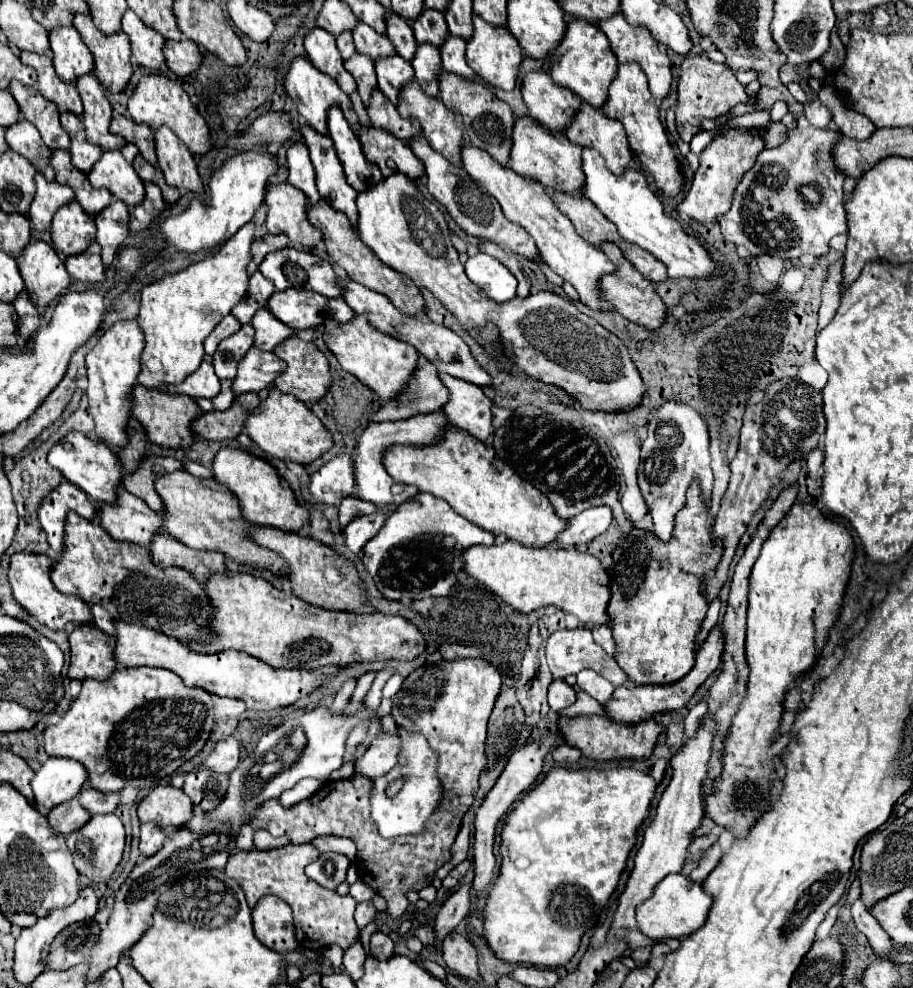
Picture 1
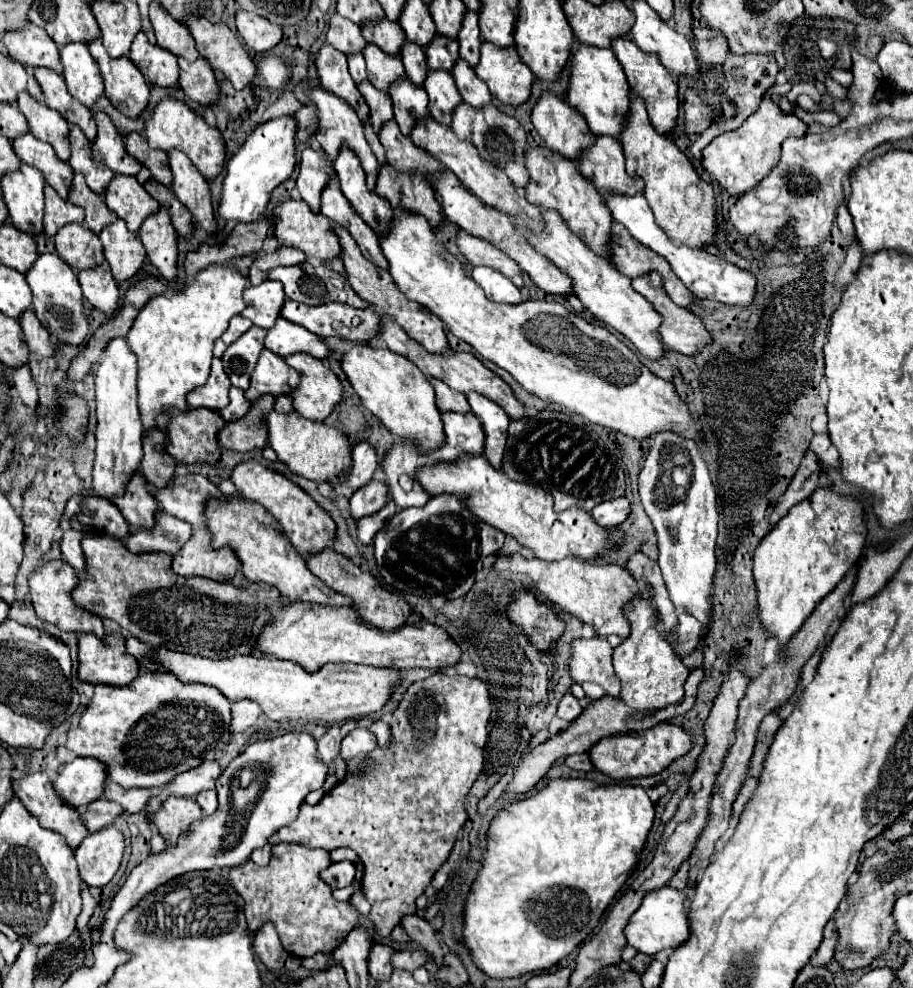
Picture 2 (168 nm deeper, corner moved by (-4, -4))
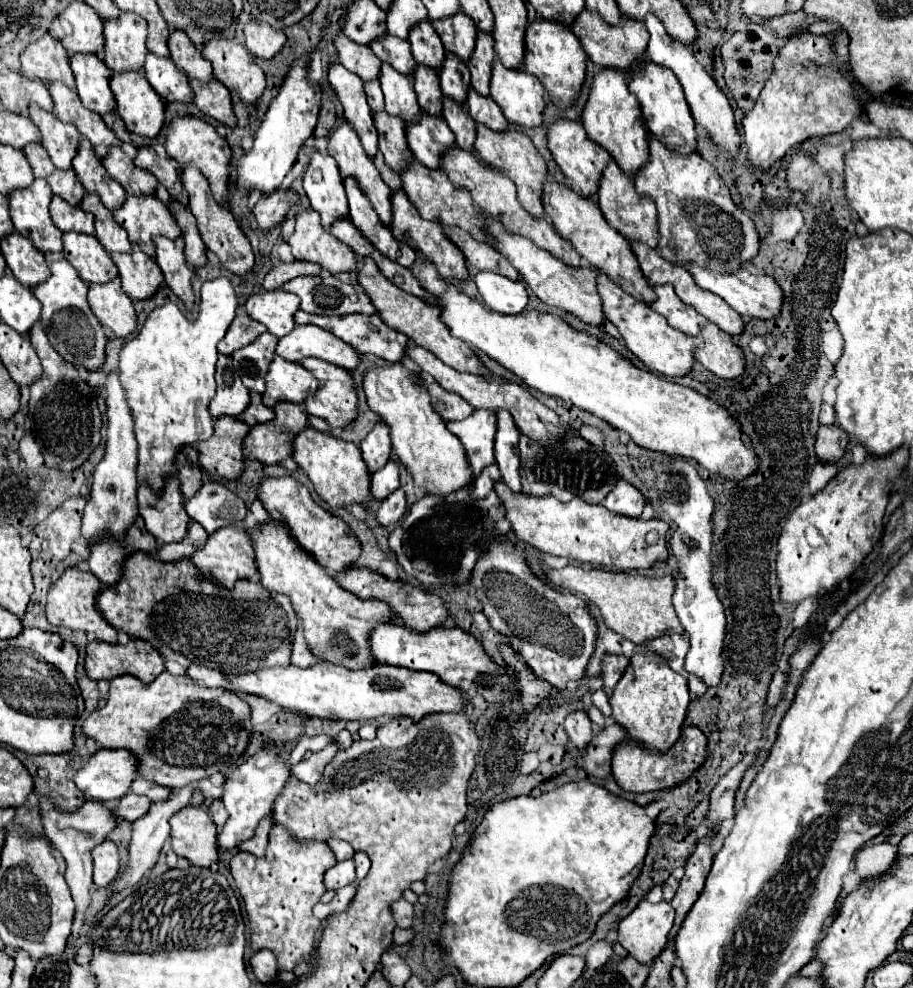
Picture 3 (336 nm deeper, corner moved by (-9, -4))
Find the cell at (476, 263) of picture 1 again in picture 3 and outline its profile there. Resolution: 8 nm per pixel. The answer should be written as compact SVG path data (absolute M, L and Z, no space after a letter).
M478 272L474 282L484 298L484 304L500 314L518 314L528 304L528 294L522 282L514 282L496 272Z

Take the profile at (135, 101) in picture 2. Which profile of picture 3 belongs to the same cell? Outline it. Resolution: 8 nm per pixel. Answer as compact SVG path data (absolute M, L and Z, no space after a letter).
M144 72L114 74L110 88L126 128L134 134L154 138L164 124L164 102L152 90Z

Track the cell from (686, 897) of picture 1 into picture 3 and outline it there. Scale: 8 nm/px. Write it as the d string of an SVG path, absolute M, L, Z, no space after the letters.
M640 900L640 904L618 924L618 942L638 962L652 964L668 944L668 934L670 934L672 922L674 922L674 910L672 910L670 902L662 900L658 904L652 904L648 900Z

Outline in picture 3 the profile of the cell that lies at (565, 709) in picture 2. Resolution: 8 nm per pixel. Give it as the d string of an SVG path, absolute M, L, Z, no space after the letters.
M574 710L566 716L564 720L564 728L566 728L566 734L568 738L572 740L572 744L578 748L578 750L584 750L584 746L588 746L588 742L592 740L594 736L594 730L592 730L592 722L588 718L588 714L584 710Z

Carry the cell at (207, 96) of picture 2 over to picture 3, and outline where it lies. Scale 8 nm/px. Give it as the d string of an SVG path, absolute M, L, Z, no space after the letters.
M192 78L190 86L194 92L194 104L200 108L202 114L206 114L226 126L236 126L230 92L224 84L220 84L216 78L212 78L212 82L200 82L200 80Z

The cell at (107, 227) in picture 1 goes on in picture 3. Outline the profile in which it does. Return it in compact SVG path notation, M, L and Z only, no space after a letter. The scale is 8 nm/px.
M132 244L132 252L112 252L110 256L118 266L122 288L130 298L148 298L164 282L154 258L144 254L138 244Z

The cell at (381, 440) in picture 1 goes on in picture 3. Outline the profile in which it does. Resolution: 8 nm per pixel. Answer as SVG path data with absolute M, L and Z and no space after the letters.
M474 410L472 416L460 422L448 422L448 426L462 442L474 478L480 476L486 466L494 464L496 414L492 410Z

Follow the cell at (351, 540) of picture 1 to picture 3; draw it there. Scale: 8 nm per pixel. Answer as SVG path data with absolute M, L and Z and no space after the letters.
M398 488L394 494L390 494L390 498L386 498L378 512L376 512L376 520L380 522L380 526L388 528L392 524L396 524L398 520L402 520L402 516L406 514L406 500L404 500L404 492Z

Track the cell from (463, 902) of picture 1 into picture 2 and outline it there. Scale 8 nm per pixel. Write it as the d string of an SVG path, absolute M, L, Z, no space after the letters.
M395 948L395 954L391 956L393 970L413 972L415 968L423 966L425 962L427 962L427 954L425 952L411 952L411 950L399 950L399 948Z

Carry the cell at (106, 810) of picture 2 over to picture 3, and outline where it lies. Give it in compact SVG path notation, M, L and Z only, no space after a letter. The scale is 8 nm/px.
M126 794L124 798L120 798L118 806L112 810L114 816L118 820L128 820L128 822L136 822L138 818L142 818L150 808L148 798L144 796L136 796L136 794Z

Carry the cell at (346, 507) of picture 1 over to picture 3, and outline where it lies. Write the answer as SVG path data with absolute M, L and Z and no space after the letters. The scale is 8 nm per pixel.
M388 460L388 464L372 474L372 482L370 482L370 494L374 500L382 502L386 500L392 490L396 490L400 486L398 482L398 464L394 460Z

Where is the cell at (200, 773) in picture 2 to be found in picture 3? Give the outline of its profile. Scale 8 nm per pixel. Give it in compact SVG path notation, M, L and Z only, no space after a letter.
M188 784L188 786L182 786L182 788L172 788L172 790L170 790L170 796L168 796L166 800L154 802L154 804L150 806L150 810L146 812L146 816L134 822L134 832L132 832L132 840L130 840L130 848L128 848L128 850L130 850L130 864L128 864L126 872L124 872L124 874L116 880L116 884L112 886L112 892L120 892L120 890L124 890L124 888L136 884L136 882L156 864L158 854L160 854L160 850L162 850L162 844L166 842L166 838L168 838L168 834L170 834L170 828L168 828L170 816L172 816L176 810L180 810L180 808L184 808L184 806L190 804L194 790L196 790L194 784Z

